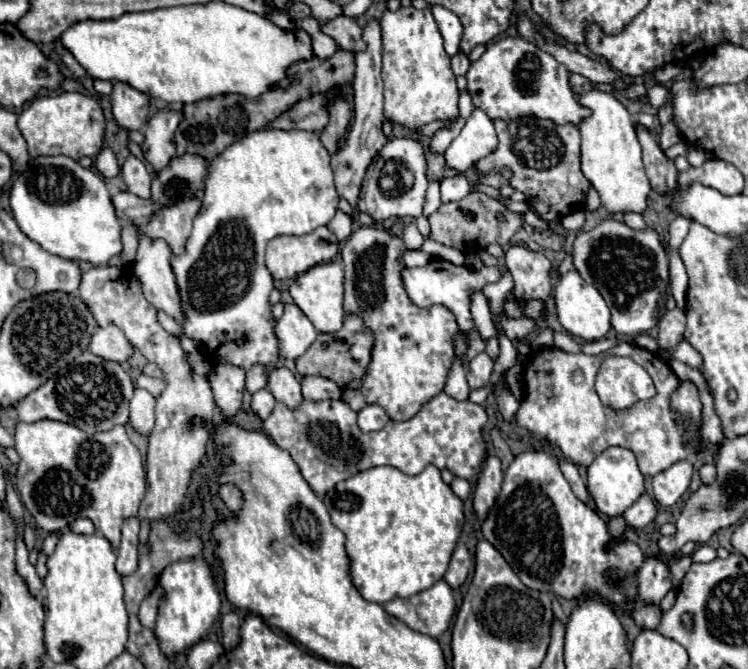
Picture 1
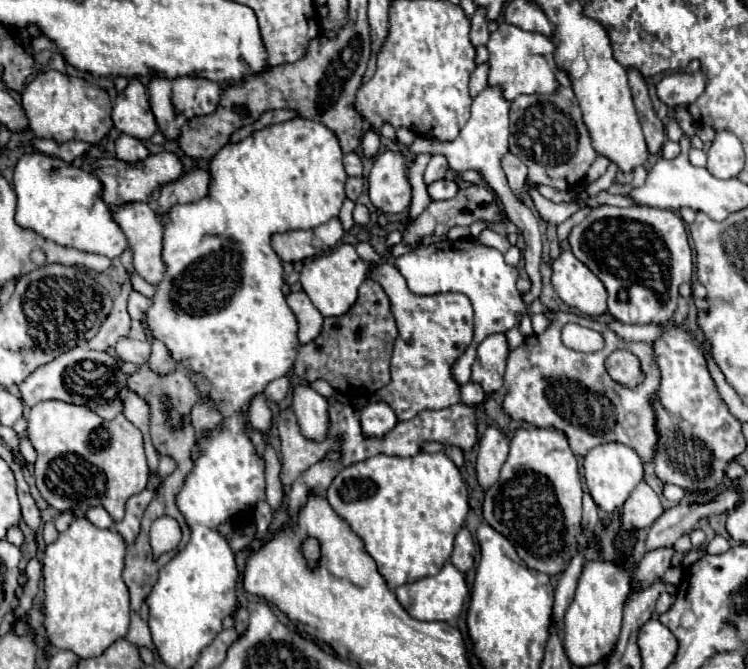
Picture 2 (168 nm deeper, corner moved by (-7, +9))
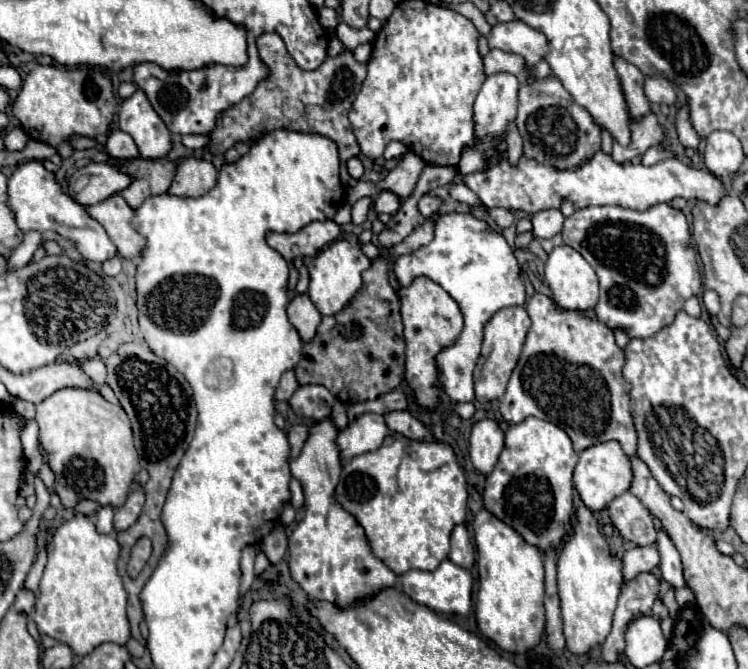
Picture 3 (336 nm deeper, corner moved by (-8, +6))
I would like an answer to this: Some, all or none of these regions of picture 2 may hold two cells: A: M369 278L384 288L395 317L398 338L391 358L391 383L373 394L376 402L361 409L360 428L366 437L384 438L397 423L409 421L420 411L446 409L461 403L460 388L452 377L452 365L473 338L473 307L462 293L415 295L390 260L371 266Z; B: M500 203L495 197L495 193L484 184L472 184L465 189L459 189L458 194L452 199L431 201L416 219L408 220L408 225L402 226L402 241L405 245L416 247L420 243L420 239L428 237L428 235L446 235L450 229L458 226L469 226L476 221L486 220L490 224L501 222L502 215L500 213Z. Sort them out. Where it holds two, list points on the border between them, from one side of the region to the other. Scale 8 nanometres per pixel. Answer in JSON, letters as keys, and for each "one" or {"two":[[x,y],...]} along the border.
{"A":{"two":[[376,401],[381,400],[385,402],[393,411],[398,422]]},"B":"one"}

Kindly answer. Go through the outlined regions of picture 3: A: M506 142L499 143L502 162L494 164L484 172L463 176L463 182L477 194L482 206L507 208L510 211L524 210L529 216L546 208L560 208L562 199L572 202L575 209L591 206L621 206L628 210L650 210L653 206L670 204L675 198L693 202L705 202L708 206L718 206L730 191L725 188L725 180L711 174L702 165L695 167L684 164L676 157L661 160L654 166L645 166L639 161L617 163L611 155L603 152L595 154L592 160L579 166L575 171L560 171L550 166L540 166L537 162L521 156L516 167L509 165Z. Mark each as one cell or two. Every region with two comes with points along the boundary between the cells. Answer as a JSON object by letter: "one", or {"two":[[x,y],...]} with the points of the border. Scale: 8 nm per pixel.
{"A":"one"}

